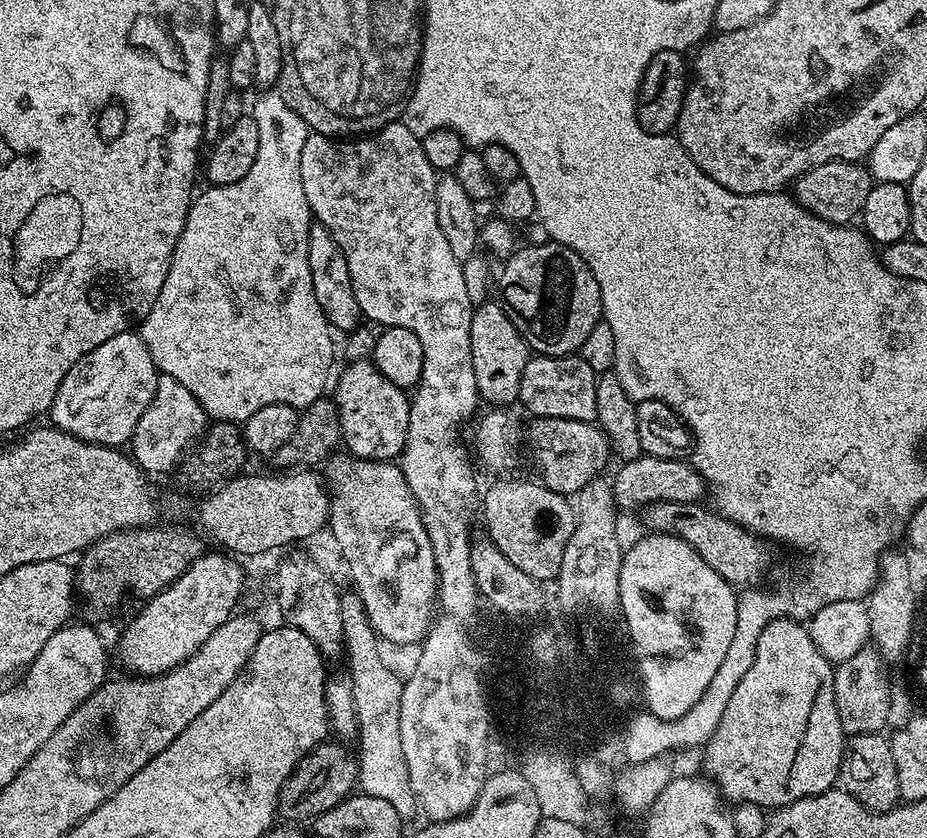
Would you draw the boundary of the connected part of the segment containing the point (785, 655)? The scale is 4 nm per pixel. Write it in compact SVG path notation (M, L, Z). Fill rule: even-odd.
M799 619L770 621L758 638L754 662L742 674L738 686L734 686L734 694L730 694L730 702L726 702L714 734L703 745L703 771L707 779L716 785L725 801L761 804L767 810L775 810L833 787L845 751L846 734L834 702L834 664L815 648L809 629Z

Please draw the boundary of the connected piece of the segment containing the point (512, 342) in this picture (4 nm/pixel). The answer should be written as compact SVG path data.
M485 302L475 305L470 322L470 350L474 362L474 378L480 391L481 401L492 406L512 406L520 398L520 379L526 362L530 359L530 349L522 334L508 317L508 309L503 303Z

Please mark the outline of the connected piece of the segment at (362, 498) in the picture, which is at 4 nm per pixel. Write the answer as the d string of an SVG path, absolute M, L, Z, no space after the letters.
M332 458L327 461L328 476L326 472L326 484L330 489L330 529L334 532L335 547L340 547L340 552L344 555L344 560L348 563L348 572L352 575L351 587L361 596L365 603L366 614L369 616L369 624L378 635L381 641L389 640L392 644L413 644L419 645L424 637L428 635L428 630L432 626L434 613L438 608L438 589L440 587L440 572L434 562L434 546L430 546L430 534L426 534L424 525L424 514L420 511L420 505L416 503L414 494L406 482L404 475L400 473L399 467L392 462L381 462L379 460L336 460Z

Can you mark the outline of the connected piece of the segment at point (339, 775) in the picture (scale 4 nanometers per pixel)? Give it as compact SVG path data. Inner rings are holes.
M325 742L316 748L311 748L298 762L298 766L290 774L290 778L280 791L278 812L281 817L285 816L288 820L315 821L316 817L338 806L357 791L360 774L357 757L353 753L351 756L343 748L343 743L332 743Z

